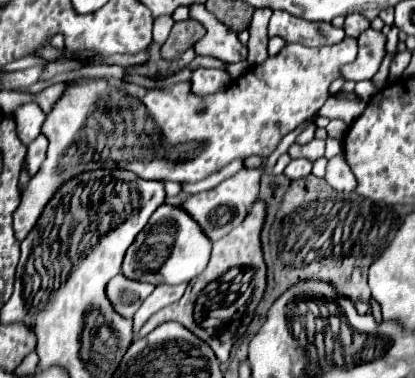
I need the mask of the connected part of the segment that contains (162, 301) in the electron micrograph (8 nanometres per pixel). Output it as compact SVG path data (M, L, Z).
M180 283L180 285L160 285L160 287L156 287L154 293L140 305L140 309L138 309L136 315L134 315L134 333L138 333L140 327L142 327L156 311L160 311L162 307L172 305L174 301L178 301L178 299L184 295L184 289L186 289L186 283Z

